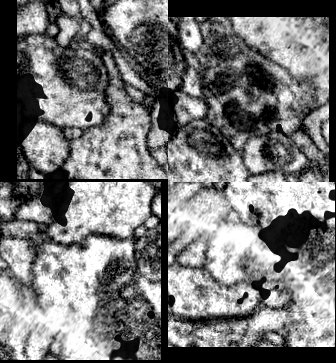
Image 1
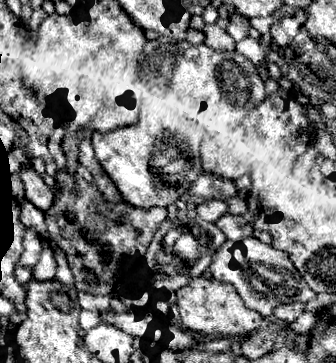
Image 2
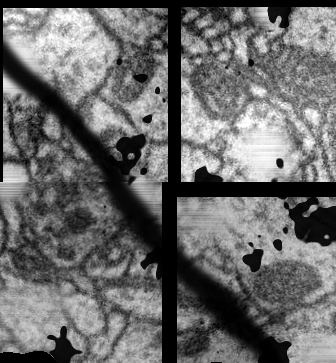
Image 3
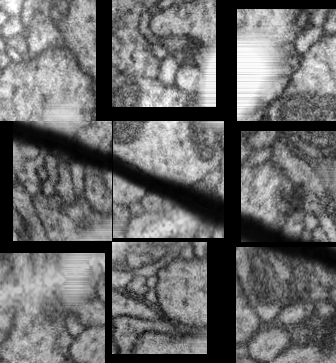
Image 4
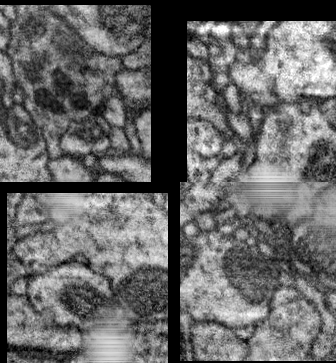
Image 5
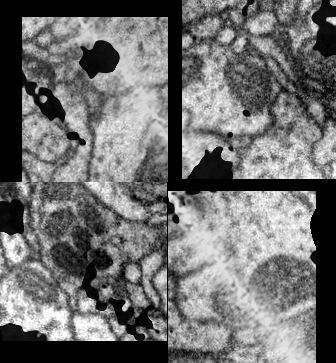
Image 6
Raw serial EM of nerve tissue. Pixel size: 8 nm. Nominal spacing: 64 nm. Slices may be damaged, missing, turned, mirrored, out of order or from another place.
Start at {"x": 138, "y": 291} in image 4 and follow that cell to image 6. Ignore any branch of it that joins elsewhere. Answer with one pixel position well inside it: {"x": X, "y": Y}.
{"x": 136, "y": 294}

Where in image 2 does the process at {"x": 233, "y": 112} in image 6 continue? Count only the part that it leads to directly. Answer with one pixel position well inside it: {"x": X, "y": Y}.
{"x": 197, "y": 94}

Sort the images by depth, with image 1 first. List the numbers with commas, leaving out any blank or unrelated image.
1, 6, 5, 3, 2, 4

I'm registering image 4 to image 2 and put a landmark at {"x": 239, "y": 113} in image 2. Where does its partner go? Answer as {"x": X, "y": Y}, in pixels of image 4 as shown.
{"x": 213, "y": 161}

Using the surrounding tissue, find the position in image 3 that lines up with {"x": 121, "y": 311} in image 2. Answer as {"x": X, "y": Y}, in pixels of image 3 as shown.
{"x": 97, "y": 280}

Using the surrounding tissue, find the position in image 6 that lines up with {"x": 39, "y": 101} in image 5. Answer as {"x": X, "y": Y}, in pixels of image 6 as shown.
{"x": 59, "y": 262}

